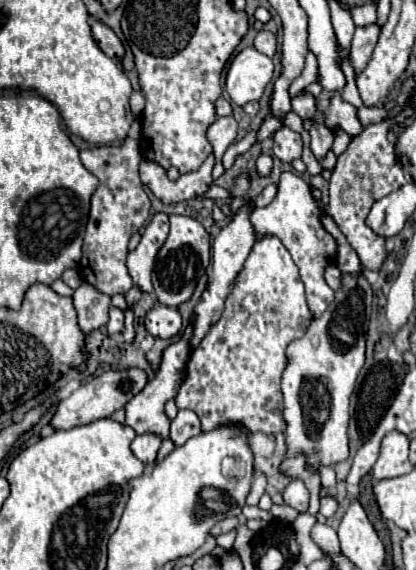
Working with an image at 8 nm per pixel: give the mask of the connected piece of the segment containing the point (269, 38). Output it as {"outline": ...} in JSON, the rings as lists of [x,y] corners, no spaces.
{"outline":[[[260,30],[258,36],[254,38],[254,48],[266,56],[274,56],[276,52],[276,36],[272,32],[266,32],[266,30]]]}

